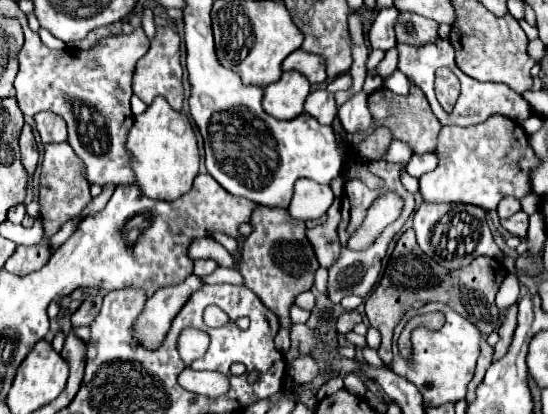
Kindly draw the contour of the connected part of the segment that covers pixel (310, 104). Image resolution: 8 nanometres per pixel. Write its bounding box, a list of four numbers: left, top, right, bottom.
[304,90,336,124]

